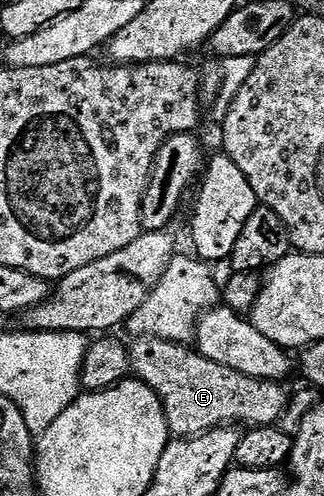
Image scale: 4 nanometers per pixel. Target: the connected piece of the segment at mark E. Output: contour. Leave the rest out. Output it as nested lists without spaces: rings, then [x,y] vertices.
[[[146,337],[136,338],[134,342],[129,347],[134,378],[140,379],[157,393],[163,403],[163,410],[167,413],[167,429],[172,436],[204,435],[206,431],[213,431],[216,427],[239,425],[239,422],[247,423],[243,425],[248,428],[269,427],[278,424],[287,413],[289,391],[283,388],[282,382],[273,383],[245,377],[245,373],[237,373],[237,369],[225,369],[225,365],[217,365],[217,361],[209,361],[198,350],[181,343]]]

